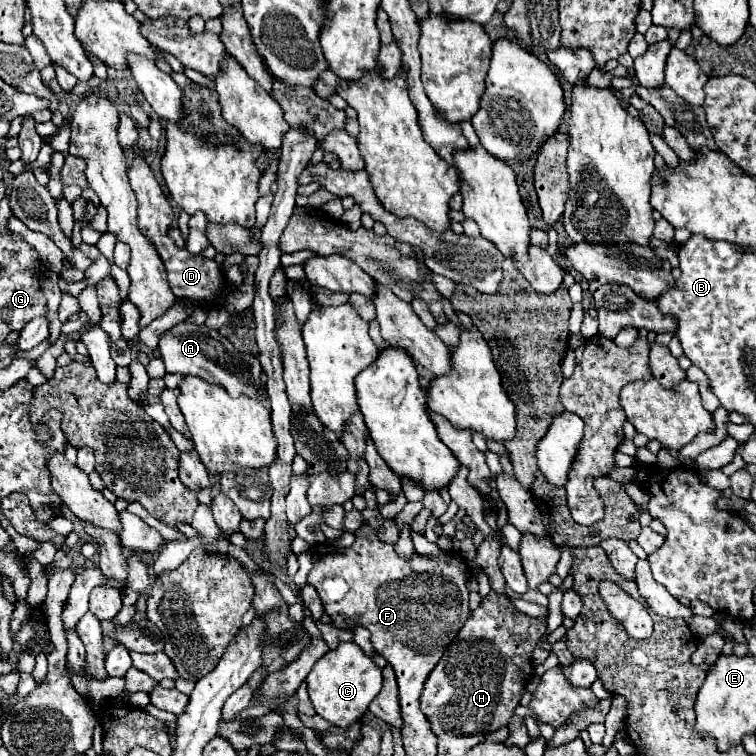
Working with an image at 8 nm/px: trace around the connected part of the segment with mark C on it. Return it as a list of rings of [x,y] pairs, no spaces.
[[[340,642],[336,650],[330,650],[314,664],[310,674],[306,676],[306,684],[308,684],[308,696],[314,704],[316,714],[332,722],[334,726],[346,730],[352,722],[356,722],[368,710],[368,704],[380,692],[382,672],[372,662],[372,658],[368,658],[360,650],[358,644]]]

